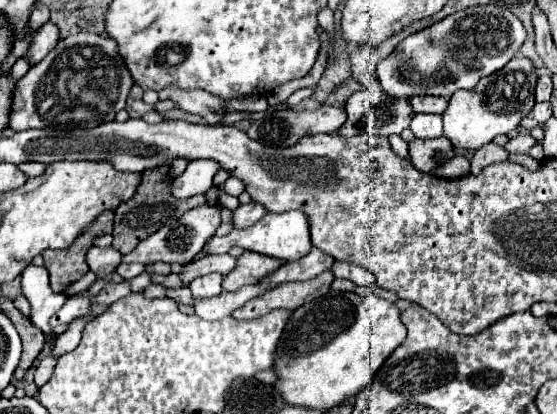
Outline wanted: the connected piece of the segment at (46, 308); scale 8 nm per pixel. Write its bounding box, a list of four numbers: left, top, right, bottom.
[20,264,66,338]

